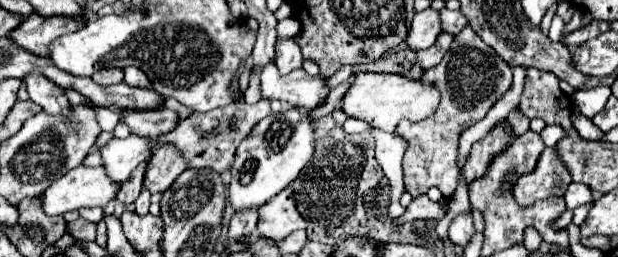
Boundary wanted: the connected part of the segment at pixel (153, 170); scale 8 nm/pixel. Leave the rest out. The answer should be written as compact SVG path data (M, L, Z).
M165 143L153 153L153 157L147 165L147 171L145 171L143 185L151 193L165 191L173 185L177 175L181 175L181 171L185 171L187 167L189 165L187 165L185 157L181 155L181 151L177 147L173 147L171 143Z

